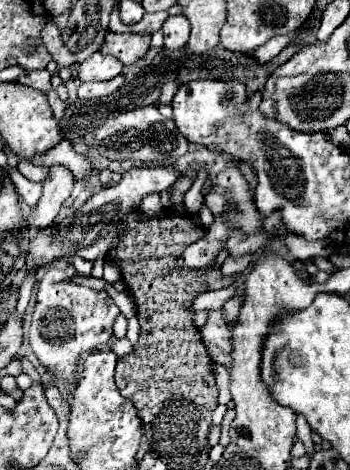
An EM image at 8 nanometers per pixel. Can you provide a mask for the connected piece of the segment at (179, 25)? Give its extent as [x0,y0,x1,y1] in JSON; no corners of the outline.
[163,16,189,48]

